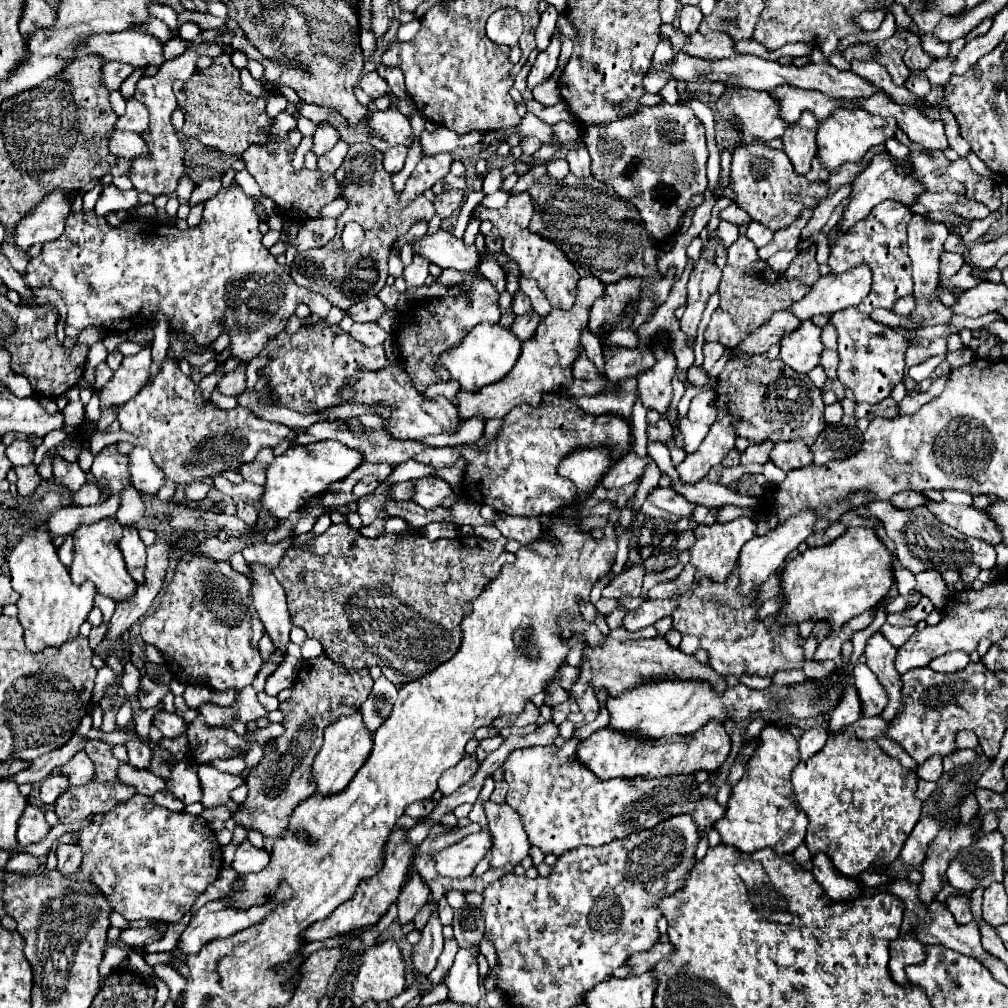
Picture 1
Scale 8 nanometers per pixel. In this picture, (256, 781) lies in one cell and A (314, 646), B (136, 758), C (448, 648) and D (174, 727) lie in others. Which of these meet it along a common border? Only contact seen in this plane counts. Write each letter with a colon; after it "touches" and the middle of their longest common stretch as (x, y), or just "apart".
A: touches (314, 657)
B: apart
C: touches (352, 670)
D: apart

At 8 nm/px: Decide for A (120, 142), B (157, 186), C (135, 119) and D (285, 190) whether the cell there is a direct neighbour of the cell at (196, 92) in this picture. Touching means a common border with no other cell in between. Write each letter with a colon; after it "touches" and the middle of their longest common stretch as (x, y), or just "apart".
A: apart
B: touches (176, 80)
C: apart
D: touches (252, 144)

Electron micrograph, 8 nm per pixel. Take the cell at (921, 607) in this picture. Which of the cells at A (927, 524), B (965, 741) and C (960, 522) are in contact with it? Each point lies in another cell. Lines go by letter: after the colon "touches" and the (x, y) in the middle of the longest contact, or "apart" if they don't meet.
A: apart
B: apart
C: apart

